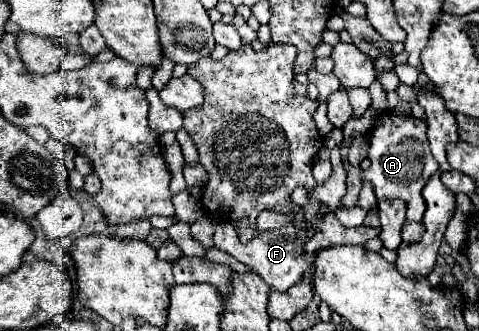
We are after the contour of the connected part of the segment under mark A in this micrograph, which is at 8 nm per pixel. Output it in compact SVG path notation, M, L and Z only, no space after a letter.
M386 111L380 115L380 125L370 129L370 151L368 159L372 161L372 167L368 171L362 171L362 179L372 181L376 197L388 199L388 197L400 197L408 203L408 219L410 221L422 221L426 203L422 199L422 189L436 173L436 159L430 153L428 137L426 137L426 123L416 117L398 117L392 111Z

